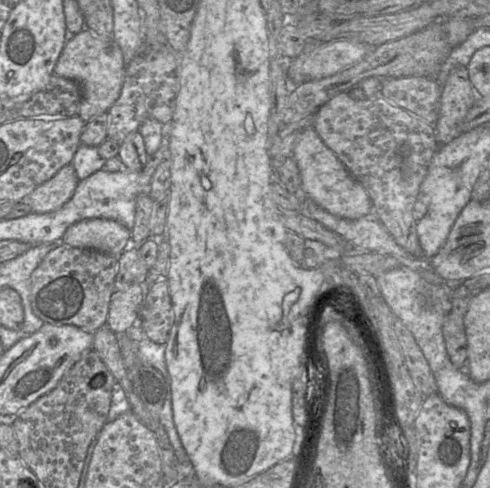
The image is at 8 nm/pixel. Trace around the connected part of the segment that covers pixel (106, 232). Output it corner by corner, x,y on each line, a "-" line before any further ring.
85,219
72,224
59,243
120,256
131,246
131,230
109,219

